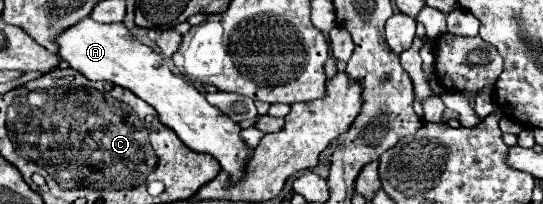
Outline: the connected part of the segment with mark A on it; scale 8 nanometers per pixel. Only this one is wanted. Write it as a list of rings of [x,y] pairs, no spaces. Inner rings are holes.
[[[87,16],[63,32],[57,38],[57,44],[61,48],[59,56],[85,78],[113,82],[131,90],[159,112],[159,120],[169,126],[185,142],[185,146],[195,152],[207,152],[215,156],[221,168],[231,174],[233,182],[243,176],[243,168],[251,156],[251,150],[245,148],[243,140],[239,138],[241,128],[223,112],[219,112],[219,108],[213,108],[189,82],[173,74],[165,64],[165,58],[151,46],[145,46],[141,40],[137,40],[123,24],[99,24]]]

